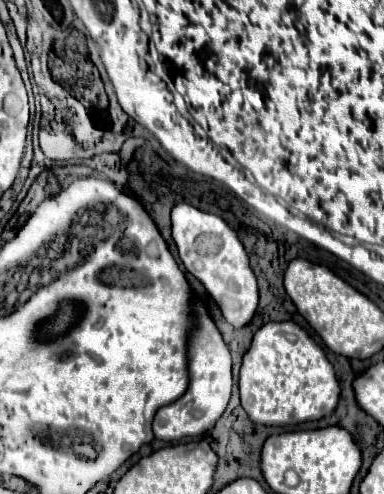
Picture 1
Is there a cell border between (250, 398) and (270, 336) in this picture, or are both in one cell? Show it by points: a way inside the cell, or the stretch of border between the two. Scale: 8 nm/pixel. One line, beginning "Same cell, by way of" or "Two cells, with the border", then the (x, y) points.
Same cell, by way of (249, 397), (256, 357)

